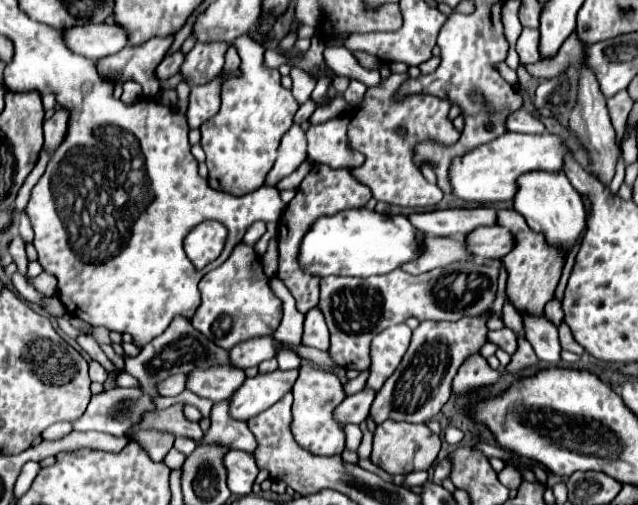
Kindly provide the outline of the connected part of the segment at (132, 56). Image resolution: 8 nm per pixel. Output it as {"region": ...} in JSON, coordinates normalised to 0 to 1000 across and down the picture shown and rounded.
{"region":[[[273,67],[257,75],[235,75],[219,91],[197,91],[179,111],[166,111],[150,123],[160,147],[179,147],[182,162],[213,158],[223,170],[224,190],[241,194],[251,182],[251,158],[245,154],[245,131],[270,95]]]}

